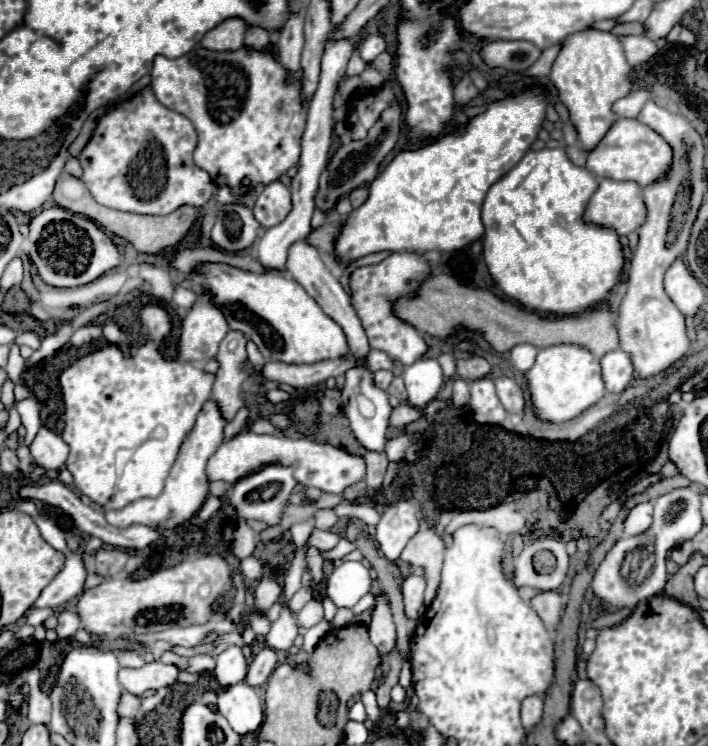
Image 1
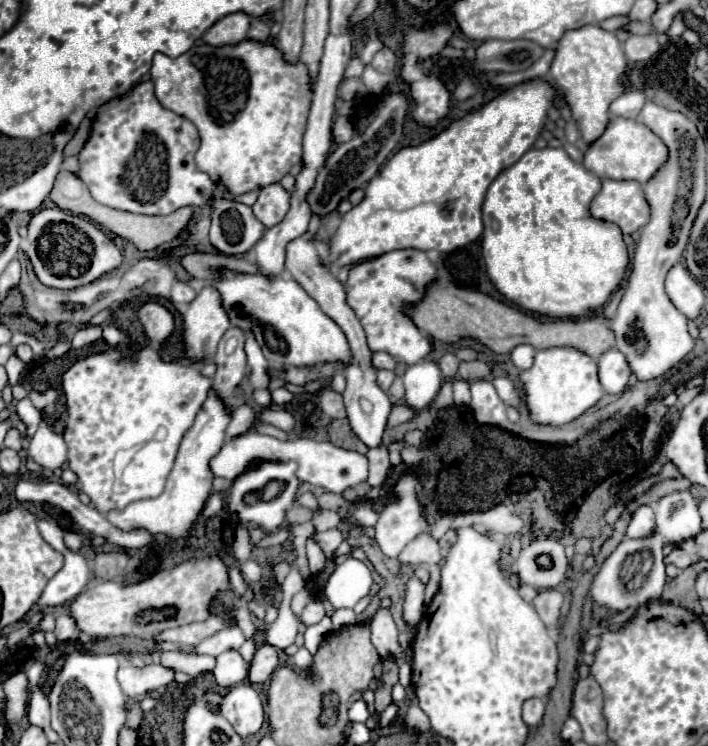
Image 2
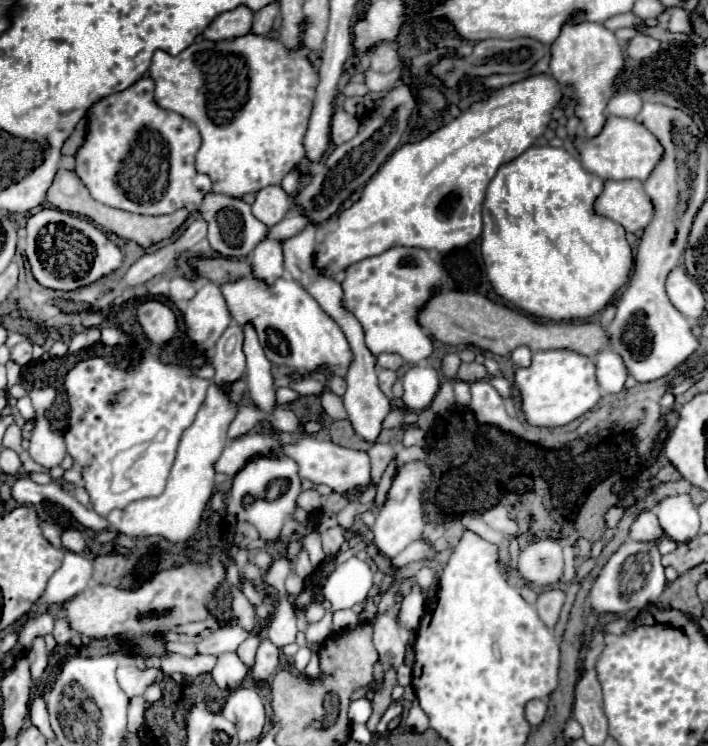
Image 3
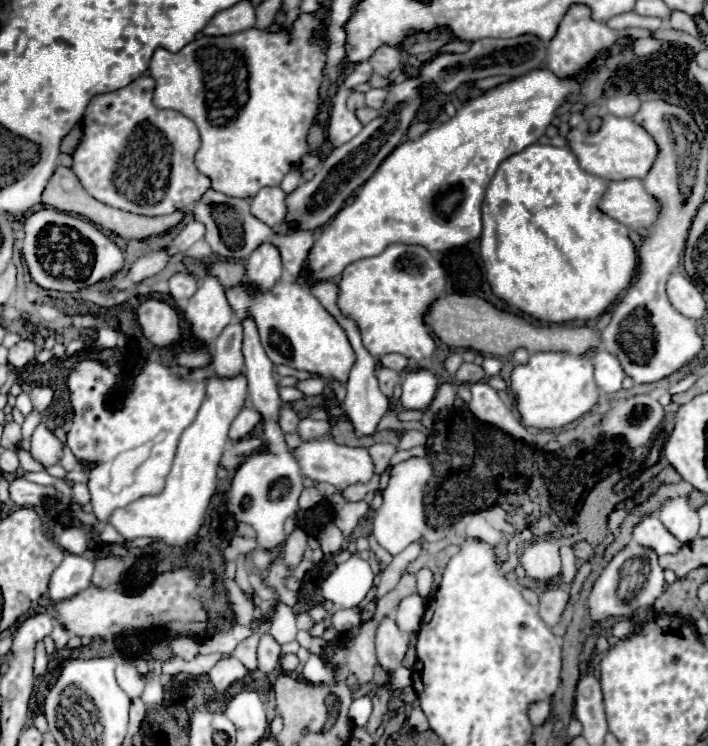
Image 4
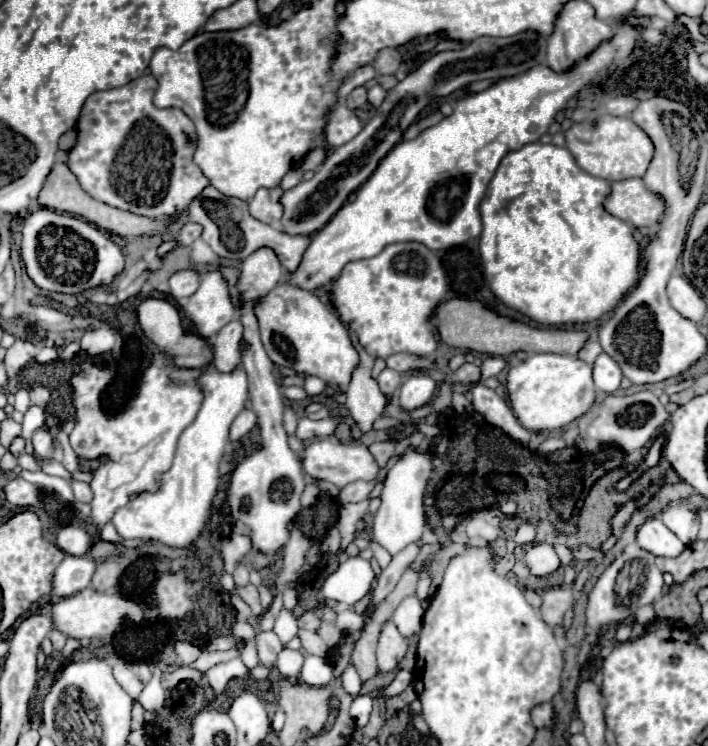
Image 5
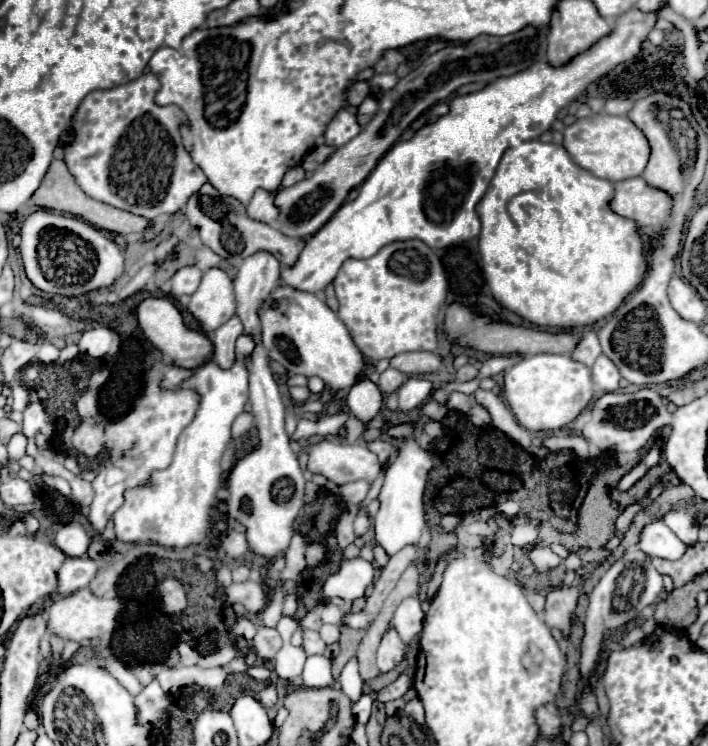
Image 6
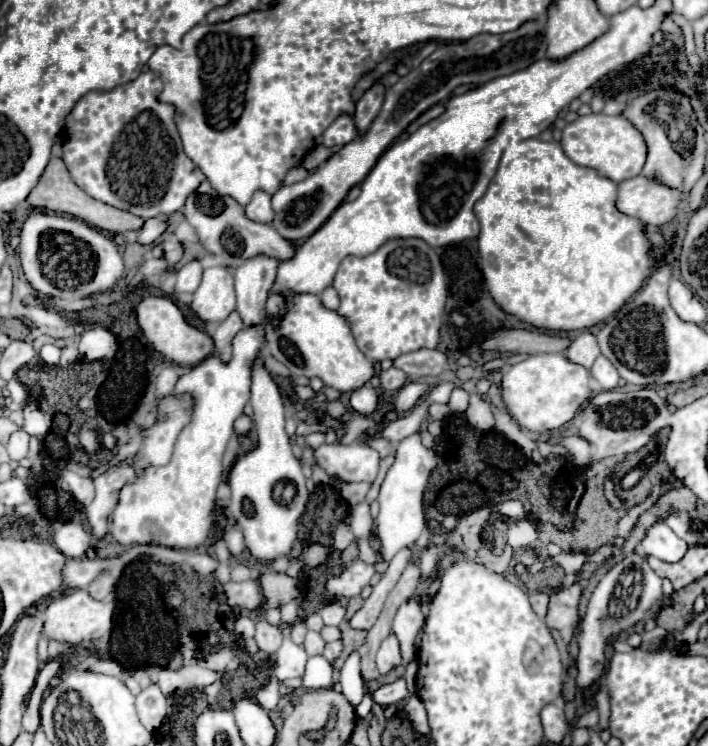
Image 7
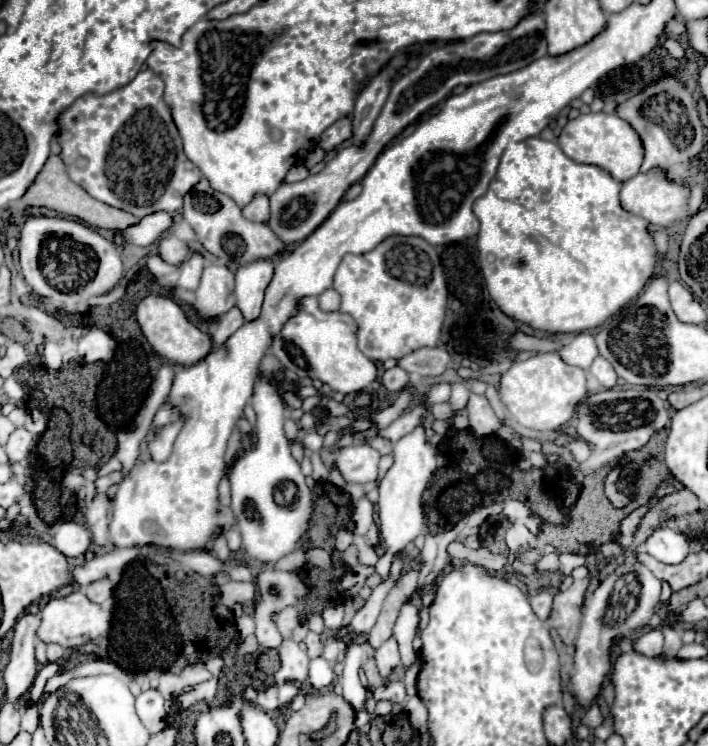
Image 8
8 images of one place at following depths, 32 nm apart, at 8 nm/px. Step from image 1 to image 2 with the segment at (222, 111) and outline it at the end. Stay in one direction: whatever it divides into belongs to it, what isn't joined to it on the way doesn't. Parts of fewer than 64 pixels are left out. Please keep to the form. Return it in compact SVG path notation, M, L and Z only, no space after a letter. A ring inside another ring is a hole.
M246 38L240 44L226 44L220 48L200 42L178 58L158 52L152 60L150 78L154 82L158 102L176 114L182 114L198 128L202 144L196 152L196 166L212 178L216 194L228 192L232 196L240 196L256 188L264 188L280 182L296 164L302 162L302 136L306 130L308 108L312 104L314 80L310 78L304 62L284 60L284 54L276 44Z

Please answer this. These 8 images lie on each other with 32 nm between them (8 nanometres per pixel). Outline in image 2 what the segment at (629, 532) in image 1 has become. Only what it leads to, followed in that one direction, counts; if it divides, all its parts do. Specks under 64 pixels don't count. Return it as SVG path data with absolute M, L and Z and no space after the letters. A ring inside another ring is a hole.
M640 506L630 524L628 524L628 530L626 530L626 536L628 538L644 538L644 536L650 536L656 528L656 520L654 520L654 512L650 506Z

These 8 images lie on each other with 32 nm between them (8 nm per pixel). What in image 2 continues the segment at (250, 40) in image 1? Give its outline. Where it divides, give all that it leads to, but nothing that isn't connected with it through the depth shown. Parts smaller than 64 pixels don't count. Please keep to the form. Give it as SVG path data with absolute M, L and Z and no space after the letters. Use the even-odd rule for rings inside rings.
M254 20L252 22L252 26L250 26L250 30L248 30L248 38L252 38L252 40L268 40L268 36L270 36L270 26L272 24L264 24L264 20Z

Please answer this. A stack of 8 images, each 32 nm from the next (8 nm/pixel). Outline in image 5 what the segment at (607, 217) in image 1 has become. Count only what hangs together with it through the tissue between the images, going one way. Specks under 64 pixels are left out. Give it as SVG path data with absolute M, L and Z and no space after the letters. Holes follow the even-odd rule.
M642 178L612 182L612 194L606 198L604 208L612 216L630 222L634 228L652 228L664 218L666 212L664 198L650 192Z

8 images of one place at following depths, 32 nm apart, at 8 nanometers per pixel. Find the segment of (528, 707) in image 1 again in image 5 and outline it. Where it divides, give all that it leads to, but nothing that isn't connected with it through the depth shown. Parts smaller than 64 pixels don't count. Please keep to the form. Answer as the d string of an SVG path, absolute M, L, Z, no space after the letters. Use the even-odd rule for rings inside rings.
M552 702L536 706L532 710L532 720L534 720L536 728L554 728L556 726L556 712L554 712Z

